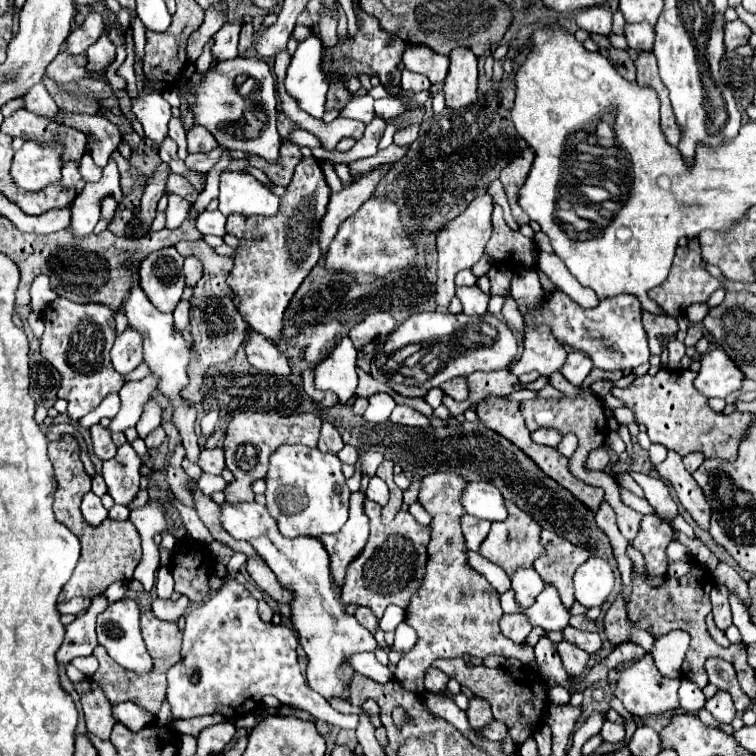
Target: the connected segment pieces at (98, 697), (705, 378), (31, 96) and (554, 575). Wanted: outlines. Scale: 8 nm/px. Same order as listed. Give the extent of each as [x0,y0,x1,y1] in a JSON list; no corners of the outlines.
[[74,678,118,740],[694,348,744,398],[24,84,58,120],[534,530,594,610]]

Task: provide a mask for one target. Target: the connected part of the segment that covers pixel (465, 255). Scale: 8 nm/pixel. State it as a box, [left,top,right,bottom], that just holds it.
[434,194,492,308]

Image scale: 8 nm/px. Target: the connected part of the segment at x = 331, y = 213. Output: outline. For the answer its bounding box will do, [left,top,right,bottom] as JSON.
[318,164,392,256]

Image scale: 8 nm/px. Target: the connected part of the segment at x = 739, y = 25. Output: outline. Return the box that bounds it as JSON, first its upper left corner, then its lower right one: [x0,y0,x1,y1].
[724,20,752,50]

